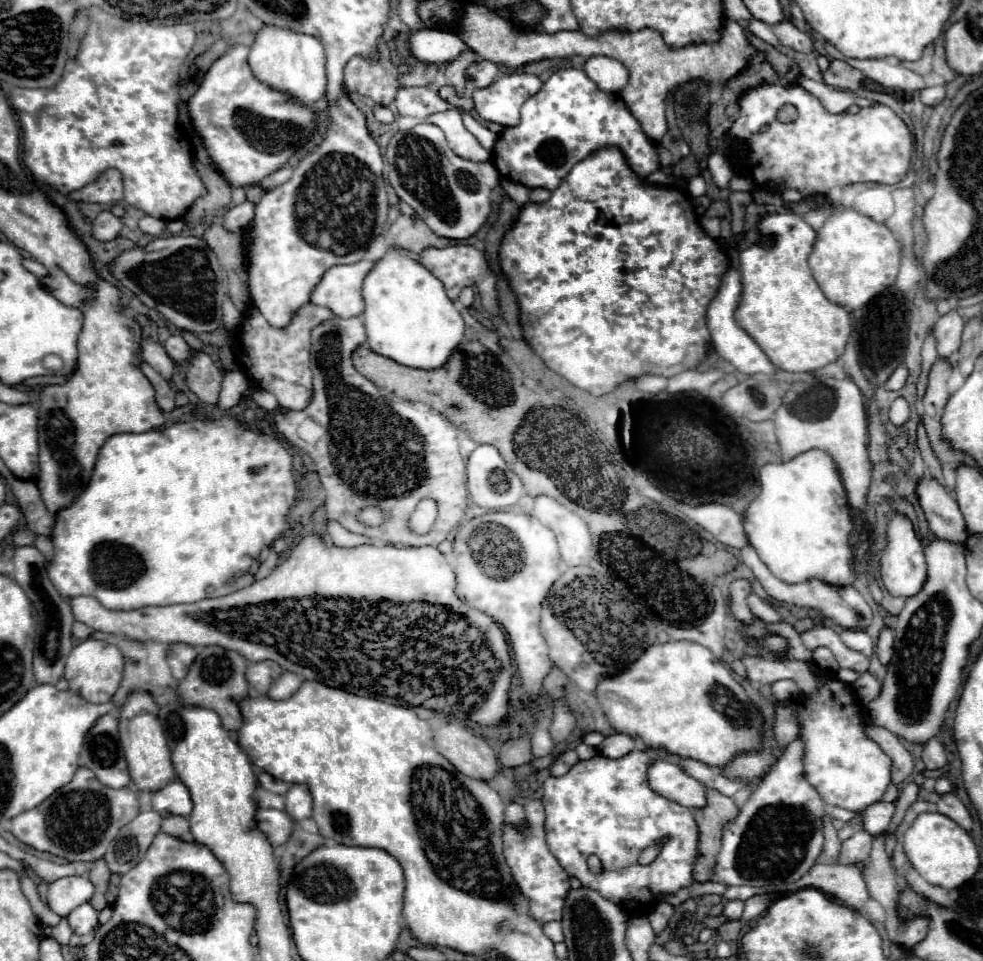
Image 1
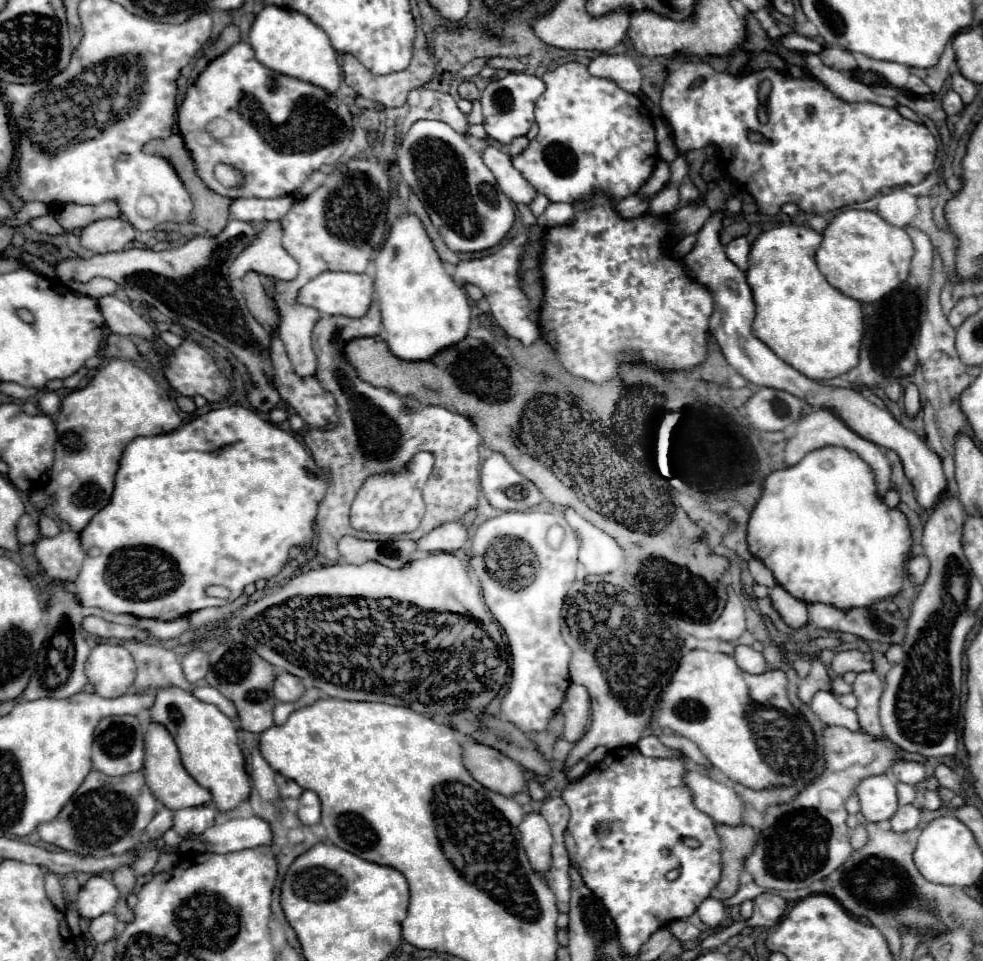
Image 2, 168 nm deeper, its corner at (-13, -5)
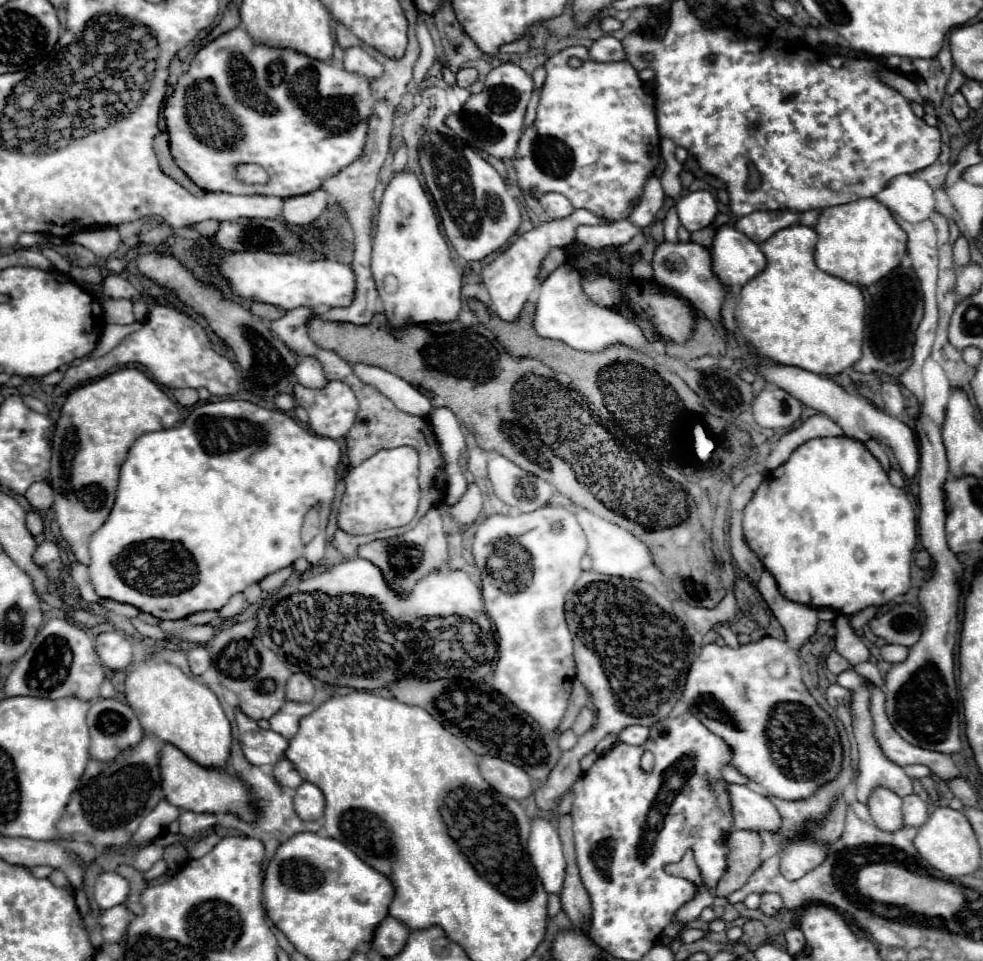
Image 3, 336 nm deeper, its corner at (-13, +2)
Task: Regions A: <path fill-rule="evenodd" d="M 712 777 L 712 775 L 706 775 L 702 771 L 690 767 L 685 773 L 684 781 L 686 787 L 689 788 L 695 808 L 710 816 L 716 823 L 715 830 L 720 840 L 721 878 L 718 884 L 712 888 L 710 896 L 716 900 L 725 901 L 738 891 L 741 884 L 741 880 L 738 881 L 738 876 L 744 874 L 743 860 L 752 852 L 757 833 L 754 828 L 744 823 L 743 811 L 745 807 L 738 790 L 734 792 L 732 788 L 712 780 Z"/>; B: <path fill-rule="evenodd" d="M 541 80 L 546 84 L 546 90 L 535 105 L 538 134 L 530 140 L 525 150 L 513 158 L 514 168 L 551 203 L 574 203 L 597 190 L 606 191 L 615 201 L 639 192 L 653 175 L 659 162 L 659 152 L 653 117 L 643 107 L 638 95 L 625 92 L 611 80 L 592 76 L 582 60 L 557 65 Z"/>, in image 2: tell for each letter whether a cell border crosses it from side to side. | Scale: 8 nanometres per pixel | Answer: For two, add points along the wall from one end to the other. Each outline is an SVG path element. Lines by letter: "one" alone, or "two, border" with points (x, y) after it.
A: two, border (743, 823), (735, 825), (716, 824)
B: one

